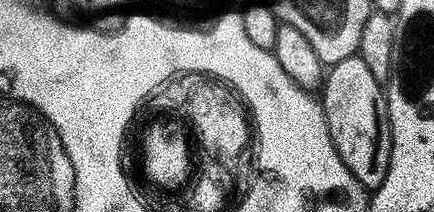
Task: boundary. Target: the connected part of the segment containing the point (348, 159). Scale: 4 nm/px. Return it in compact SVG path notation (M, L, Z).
M360 56L339 60L328 67L319 90L319 101L325 109L327 128L339 152L339 160L347 164L351 176L359 180L366 191L372 192L383 184L391 160L391 128L386 91Z

